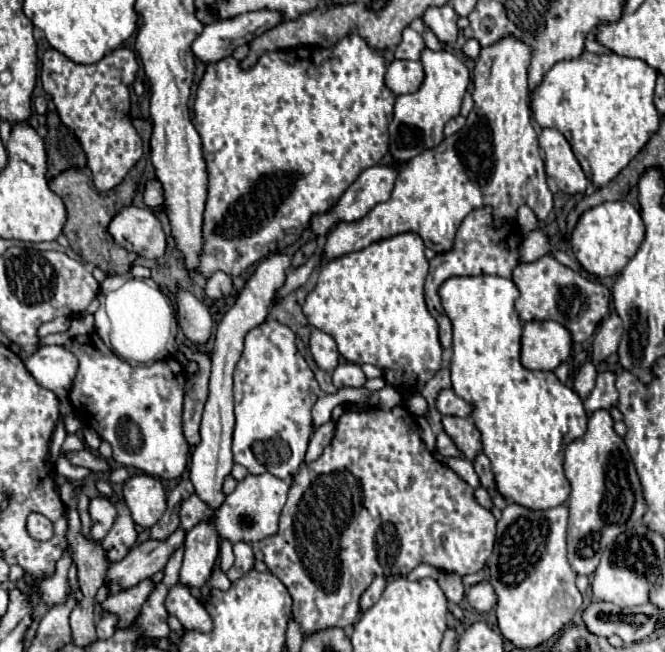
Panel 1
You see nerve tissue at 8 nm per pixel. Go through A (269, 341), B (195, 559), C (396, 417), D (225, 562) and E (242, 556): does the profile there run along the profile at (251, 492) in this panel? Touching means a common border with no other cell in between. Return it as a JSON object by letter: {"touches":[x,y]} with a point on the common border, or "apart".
{"A":{"touches":[269,473]},"B":{"touches":[216,528]},"C":{"touches":[278,521]},"D":{"touches":[228,540]},"E":{"touches":[243,541]}}

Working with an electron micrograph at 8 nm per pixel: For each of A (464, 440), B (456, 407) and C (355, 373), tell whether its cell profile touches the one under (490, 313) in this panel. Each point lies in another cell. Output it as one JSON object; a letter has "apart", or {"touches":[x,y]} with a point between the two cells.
{"A":{"touches":[479,431]},"B":{"touches":[464,400]},"C":"apart"}

